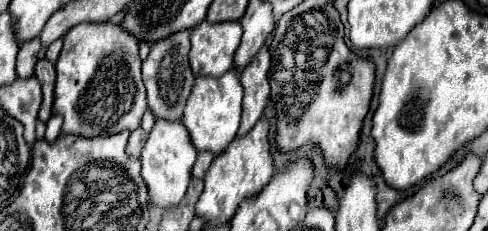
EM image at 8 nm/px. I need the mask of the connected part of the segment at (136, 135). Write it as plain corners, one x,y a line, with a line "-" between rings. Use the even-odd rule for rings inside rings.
137,127
135,131
131,131
129,147
127,147
129,155
131,155
131,157
139,157
139,153
141,153
141,149
143,149
145,141
147,141
147,133
145,133
145,129
143,129
143,127

